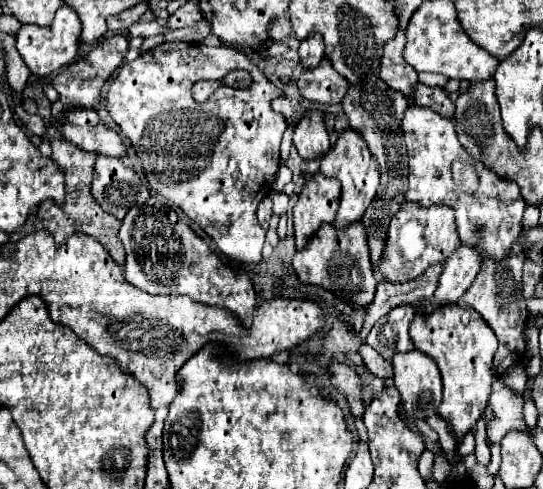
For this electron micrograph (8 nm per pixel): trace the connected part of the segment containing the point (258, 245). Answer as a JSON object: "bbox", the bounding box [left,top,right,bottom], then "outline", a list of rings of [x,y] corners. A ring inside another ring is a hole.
{"bbox":[106,42,286,264],"outline":[[[162,42],[120,68],[106,94],[106,108],[122,134],[130,138],[152,192],[180,208],[216,242],[222,254],[236,262],[258,264],[262,260],[266,232],[256,220],[256,208],[262,198],[268,196],[276,180],[280,168],[280,142],[286,132],[284,114],[274,112],[270,106],[272,100],[280,96],[284,96],[284,90],[272,84],[242,50],[230,46],[212,48],[194,42]],[[236,68],[252,74],[254,82],[250,88],[236,90],[222,84],[206,102],[194,100],[192,86],[198,80],[222,80],[224,74]]]}

